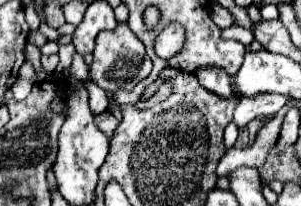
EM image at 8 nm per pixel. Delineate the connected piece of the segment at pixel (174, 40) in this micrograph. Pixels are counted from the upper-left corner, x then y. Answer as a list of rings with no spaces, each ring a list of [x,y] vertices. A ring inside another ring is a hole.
[[[168,25],[168,27],[164,27],[164,31],[162,31],[160,37],[158,37],[156,53],[158,53],[160,57],[172,57],[172,55],[176,55],[176,51],[180,51],[182,41],[184,41],[184,31],[182,31],[182,27],[178,27],[178,25]]]

